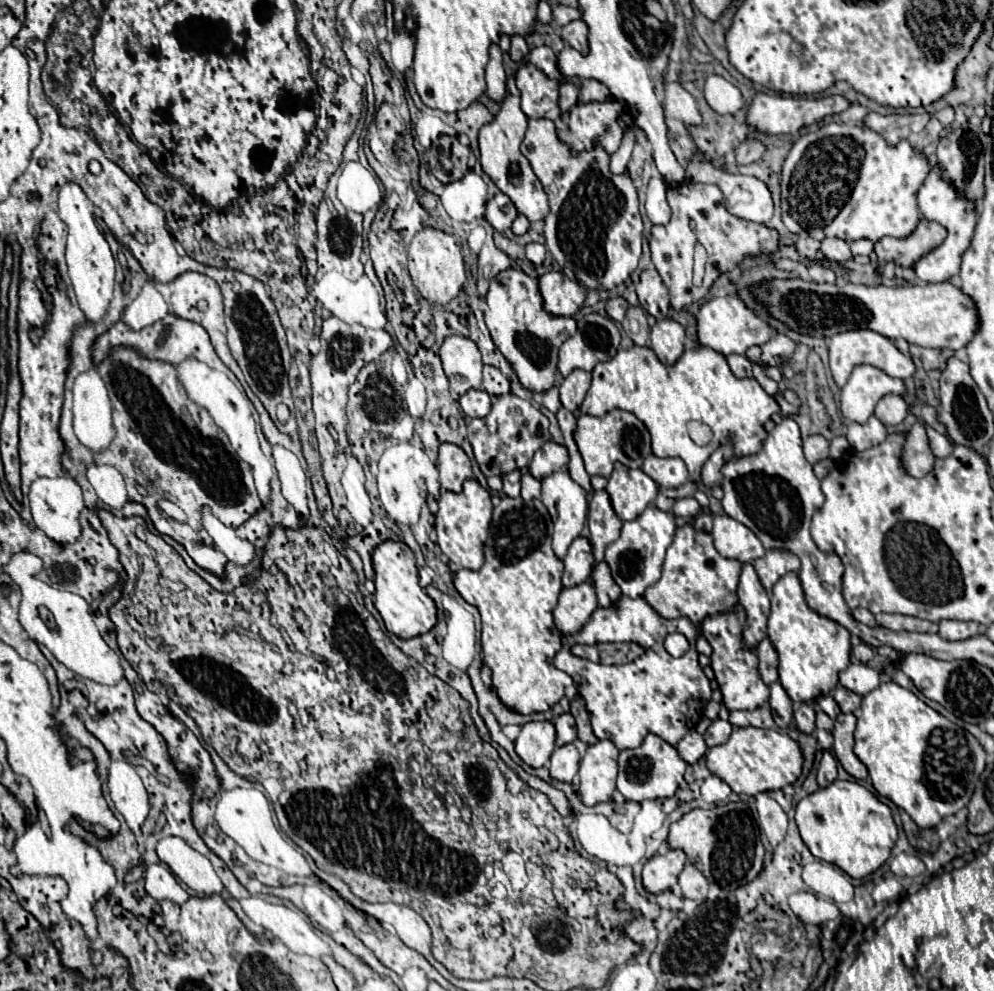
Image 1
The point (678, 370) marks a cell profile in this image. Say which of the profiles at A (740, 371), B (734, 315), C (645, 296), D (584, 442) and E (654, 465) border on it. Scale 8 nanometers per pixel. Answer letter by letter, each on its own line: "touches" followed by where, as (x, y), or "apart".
A: touches (733, 373)
B: touches (711, 348)
C: apart
D: touches (629, 412)
E: touches (679, 458)

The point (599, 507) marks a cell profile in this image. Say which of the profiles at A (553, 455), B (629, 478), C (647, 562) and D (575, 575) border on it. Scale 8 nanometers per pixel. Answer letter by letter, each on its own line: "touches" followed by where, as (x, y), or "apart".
A: apart
B: touches (612, 506)
C: touches (613, 541)
D: touches (591, 548)

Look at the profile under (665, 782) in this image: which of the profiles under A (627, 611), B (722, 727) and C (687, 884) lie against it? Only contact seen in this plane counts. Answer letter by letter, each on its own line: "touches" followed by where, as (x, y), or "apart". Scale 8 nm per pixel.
A: touches (645, 737)
B: apart
C: apart

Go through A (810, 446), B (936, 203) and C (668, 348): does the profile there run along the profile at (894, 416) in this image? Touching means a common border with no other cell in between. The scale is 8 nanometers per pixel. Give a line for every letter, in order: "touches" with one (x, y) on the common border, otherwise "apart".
A: apart
B: apart
C: apart

